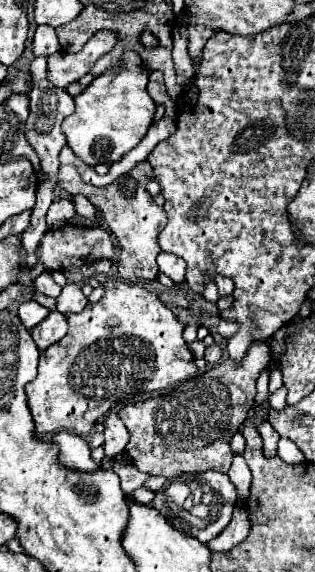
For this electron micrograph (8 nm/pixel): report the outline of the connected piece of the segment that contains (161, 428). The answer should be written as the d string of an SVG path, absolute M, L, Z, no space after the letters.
M254 342L240 362L226 358L220 364L216 364L212 370L208 370L188 382L178 384L172 392L124 406L118 412L118 416L122 418L126 428L130 430L130 442L126 446L126 454L130 456L132 464L140 472L162 474L172 480L180 478L182 474L202 474L206 470L216 470L216 472L226 474L232 464L232 458L234 458L234 452L230 448L230 440L240 430L240 426L244 424L244 420L248 416L248 410L254 404L256 380L266 366L270 366L268 346Z

